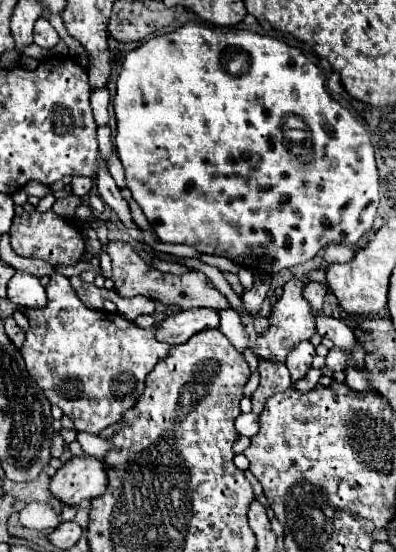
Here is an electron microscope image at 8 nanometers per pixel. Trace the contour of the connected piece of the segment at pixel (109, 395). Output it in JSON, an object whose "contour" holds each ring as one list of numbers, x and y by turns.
{"contour":[[54,272,50,276,46,294,48,302,42,310,24,310,30,320,26,342,22,346,22,358,26,362,26,370,44,390,46,398,54,406,58,406,66,416,72,418,78,432,98,434,106,426,116,424,118,418,122,418,122,414,130,406,134,406,136,396,144,392,146,376,168,354,170,344,158,342,154,336,154,328,140,328,120,314,86,308,76,296,74,288,70,286,70,280,62,274]]}

